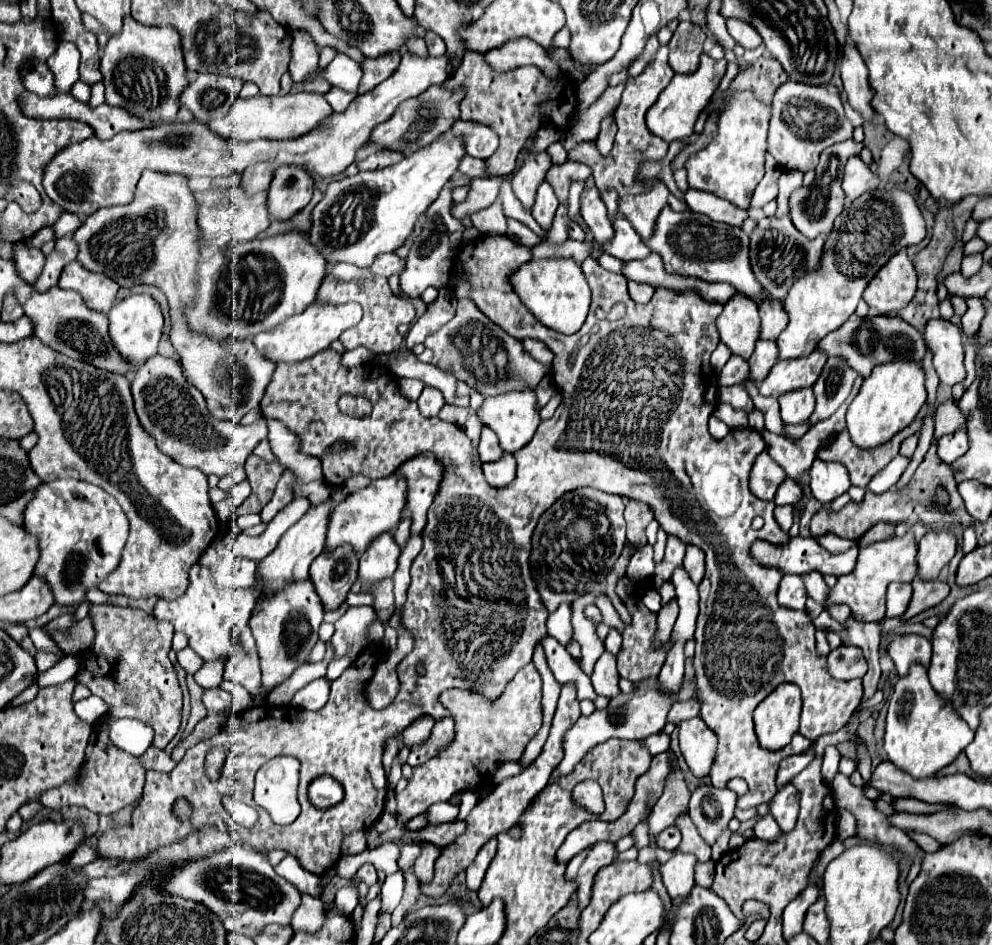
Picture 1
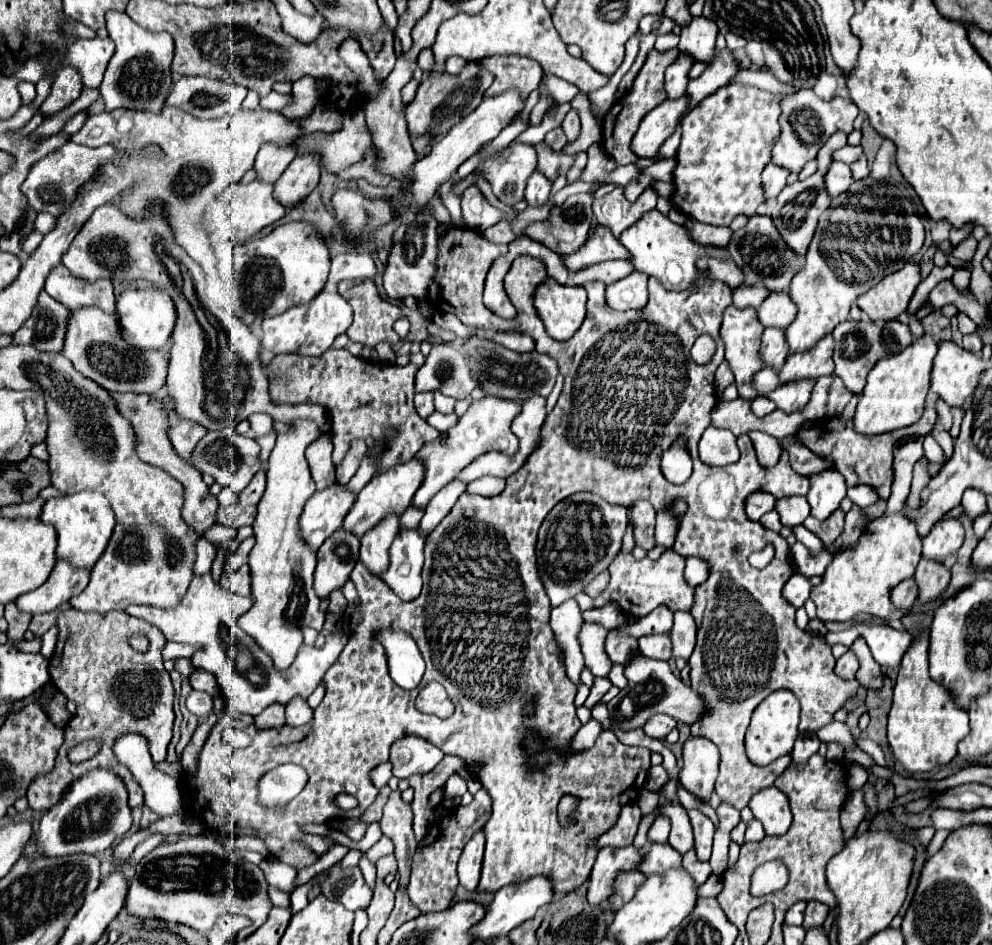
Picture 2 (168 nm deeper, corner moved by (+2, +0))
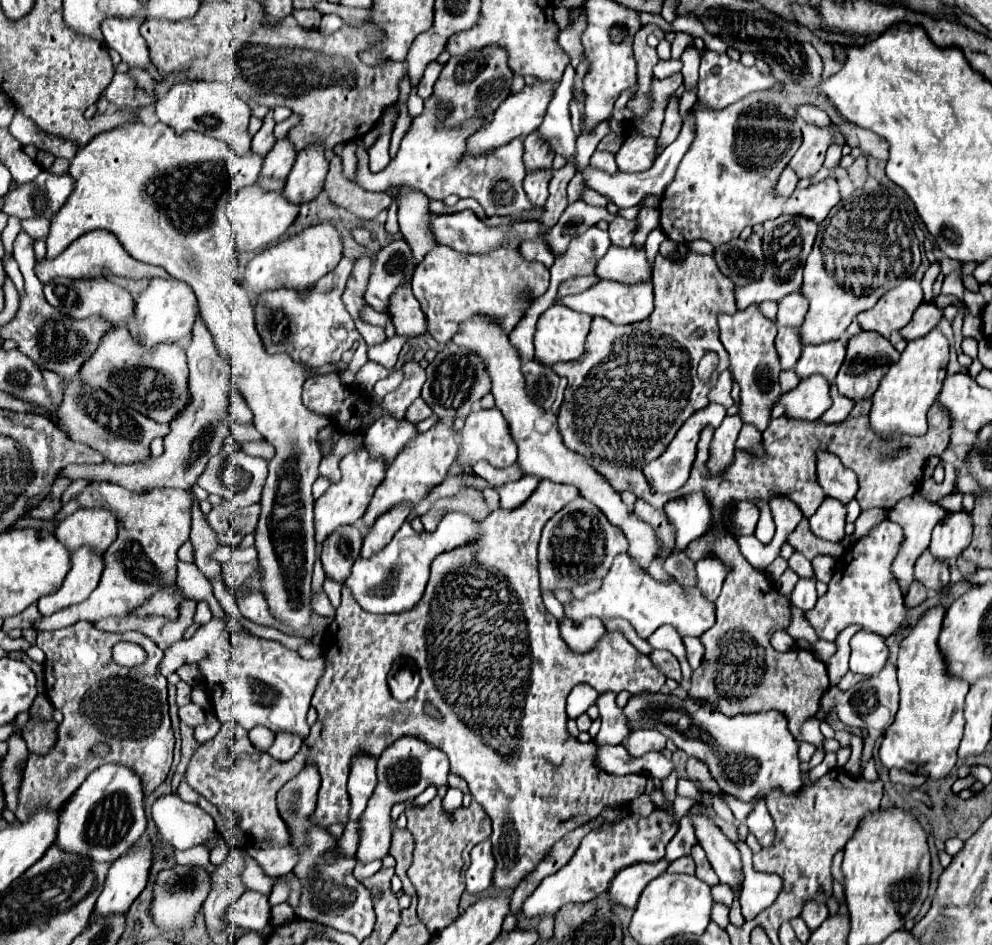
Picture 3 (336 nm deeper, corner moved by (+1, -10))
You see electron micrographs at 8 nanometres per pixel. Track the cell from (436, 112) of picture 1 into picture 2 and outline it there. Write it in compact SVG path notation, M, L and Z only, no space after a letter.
M469 62L459 76L449 76L447 72L443 74L435 74L425 78L419 88L415 98L403 106L403 114L409 126L409 134L411 138L419 138L419 136L443 136L449 132L449 128L453 126L453 118L455 124L467 116L481 100L483 100L483 92L491 86L493 76L487 70L481 70L479 66L473 66L473 62Z

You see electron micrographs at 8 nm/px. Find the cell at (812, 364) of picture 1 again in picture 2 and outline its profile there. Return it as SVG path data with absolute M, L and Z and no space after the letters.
M825 336L807 352L789 354L779 370L779 382L787 384L793 380L817 380L833 374L833 368L833 338Z

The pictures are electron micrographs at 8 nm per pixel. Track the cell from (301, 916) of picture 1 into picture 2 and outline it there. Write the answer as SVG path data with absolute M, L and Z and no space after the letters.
M269 888L269 894L273 898L273 906L285 906L285 908L291 906L291 896L287 892L281 892L277 888Z

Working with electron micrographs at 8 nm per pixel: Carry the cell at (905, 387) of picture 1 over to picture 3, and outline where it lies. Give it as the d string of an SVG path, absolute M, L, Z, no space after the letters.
M938 328L906 344L906 350L900 354L900 360L890 366L888 374L882 378L878 390L872 396L870 424L878 436L882 438L888 438L892 434L922 436L926 432L928 428L926 412L940 394L942 382L946 378L948 356L950 356L950 344Z

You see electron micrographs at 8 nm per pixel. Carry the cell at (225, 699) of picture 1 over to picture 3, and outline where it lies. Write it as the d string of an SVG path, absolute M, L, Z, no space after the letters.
M192 702L186 704L186 706L182 706L182 708L178 710L178 716L180 716L180 720L182 720L184 724L188 724L188 726L192 726L192 728L204 724L204 712L202 712L202 708L196 706L196 704L192 704Z

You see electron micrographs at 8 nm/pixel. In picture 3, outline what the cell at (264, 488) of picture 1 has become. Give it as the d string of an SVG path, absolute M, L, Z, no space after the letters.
M222 501L218 506L212 506L206 522L216 532L216 538L222 546L236 548L246 534L256 530L260 512L258 504L250 508L234 508L230 502Z

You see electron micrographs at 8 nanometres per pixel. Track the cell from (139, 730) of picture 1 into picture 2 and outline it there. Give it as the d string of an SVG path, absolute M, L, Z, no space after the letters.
M129 732L129 734L121 734L117 736L115 744L113 744L113 752L117 756L117 760L121 764L125 764L131 774L135 776L135 780L141 784L143 792L145 792L145 804L161 818L165 816L171 816L171 814L181 814L185 812L183 806L185 806L185 792L183 792L183 782L179 778L173 778L173 776L167 776L159 770L155 770L153 766L153 758L149 756L149 742L143 734L139 732Z

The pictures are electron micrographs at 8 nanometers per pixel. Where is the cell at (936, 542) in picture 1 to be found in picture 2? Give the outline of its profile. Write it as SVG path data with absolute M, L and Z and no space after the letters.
M943 520L937 522L931 532L923 538L923 558L933 560L933 562L945 562L949 554L959 550L963 544L965 530L959 520Z

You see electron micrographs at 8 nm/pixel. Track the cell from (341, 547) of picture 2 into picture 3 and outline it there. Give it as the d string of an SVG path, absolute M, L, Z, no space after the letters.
M340 526L322 542L322 566L328 578L342 582L360 556L362 534L356 526Z

